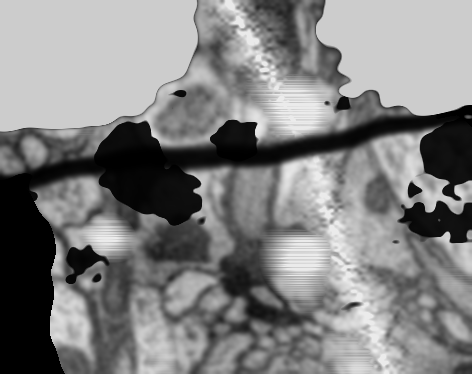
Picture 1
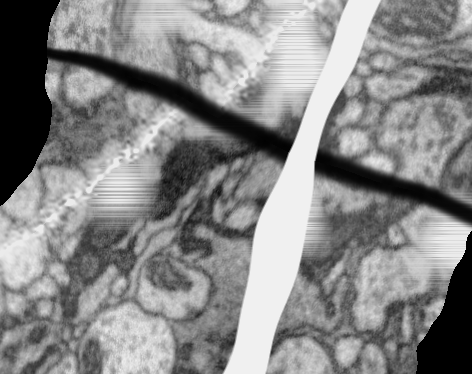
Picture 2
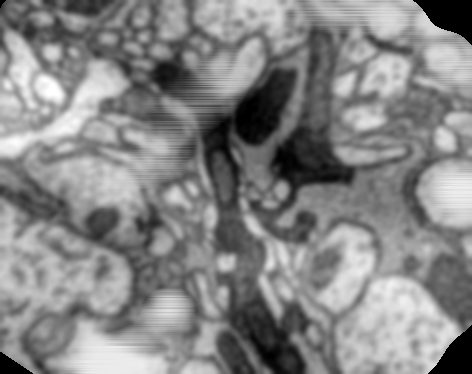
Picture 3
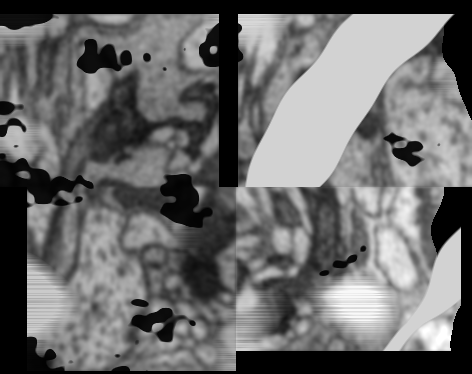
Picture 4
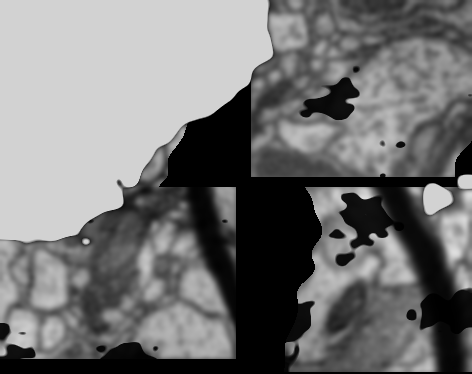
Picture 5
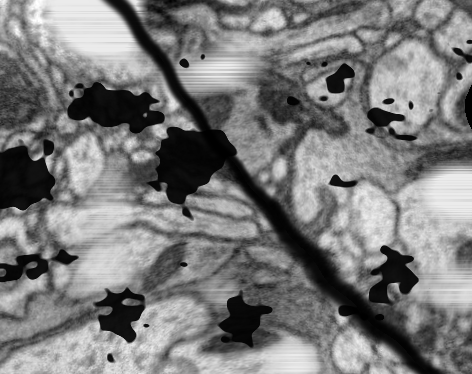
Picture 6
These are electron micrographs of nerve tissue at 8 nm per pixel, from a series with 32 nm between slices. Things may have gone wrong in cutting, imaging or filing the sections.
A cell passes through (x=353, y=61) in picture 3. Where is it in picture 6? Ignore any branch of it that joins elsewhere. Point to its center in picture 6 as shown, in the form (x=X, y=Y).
(x=235, y=20)

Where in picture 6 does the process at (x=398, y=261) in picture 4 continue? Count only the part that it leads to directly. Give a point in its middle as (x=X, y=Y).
(x=351, y=353)

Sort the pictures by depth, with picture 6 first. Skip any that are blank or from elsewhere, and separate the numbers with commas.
6, 5, 4, 3, 2, 1

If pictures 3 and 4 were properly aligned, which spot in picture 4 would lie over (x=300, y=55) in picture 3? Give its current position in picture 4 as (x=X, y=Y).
(x=107, y=201)

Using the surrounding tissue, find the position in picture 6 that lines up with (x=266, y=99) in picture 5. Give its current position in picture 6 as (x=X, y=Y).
(x=147, y=140)

